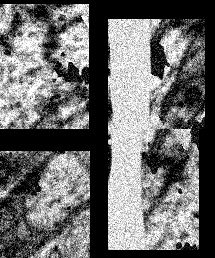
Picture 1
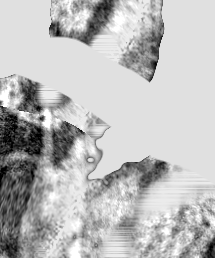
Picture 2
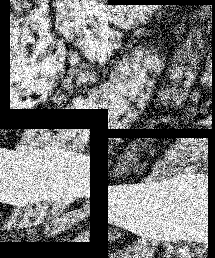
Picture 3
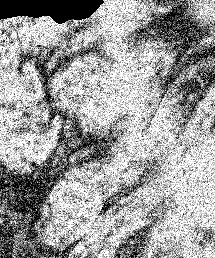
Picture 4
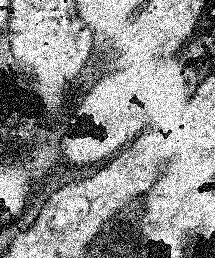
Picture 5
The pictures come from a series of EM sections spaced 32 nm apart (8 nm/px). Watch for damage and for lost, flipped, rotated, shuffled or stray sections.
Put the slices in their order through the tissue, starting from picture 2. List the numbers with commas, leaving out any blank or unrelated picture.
2, 1, 3, 4, 5

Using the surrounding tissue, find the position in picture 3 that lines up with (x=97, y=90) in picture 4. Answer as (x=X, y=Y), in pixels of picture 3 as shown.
(x=93, y=21)

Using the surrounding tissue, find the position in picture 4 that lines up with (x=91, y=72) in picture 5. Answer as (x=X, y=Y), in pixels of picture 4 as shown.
(x=59, y=158)

